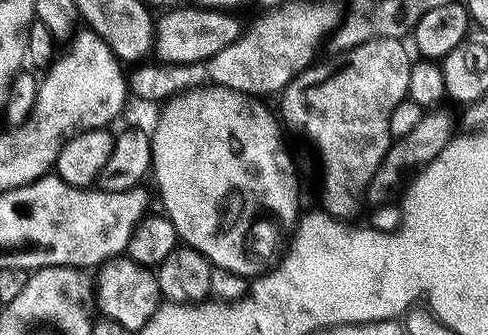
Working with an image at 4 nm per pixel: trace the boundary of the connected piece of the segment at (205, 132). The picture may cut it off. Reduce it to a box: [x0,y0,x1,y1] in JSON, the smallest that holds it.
[150,83,301,279]

